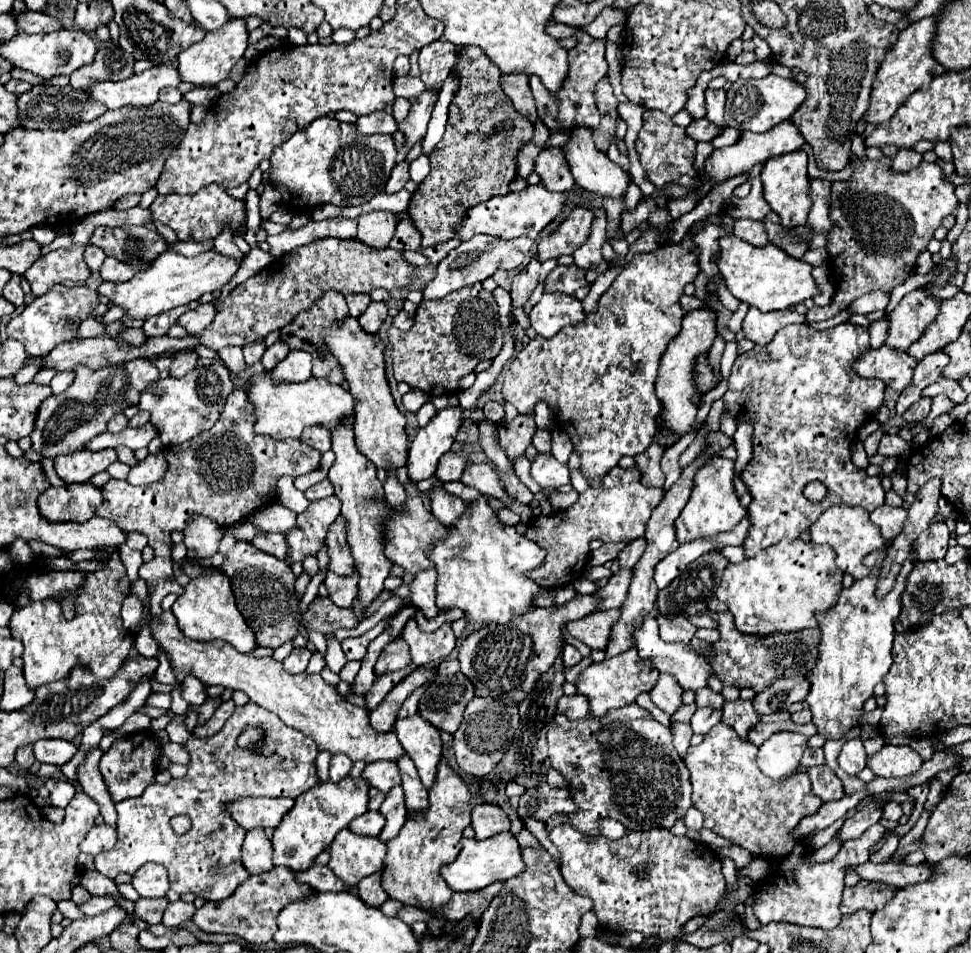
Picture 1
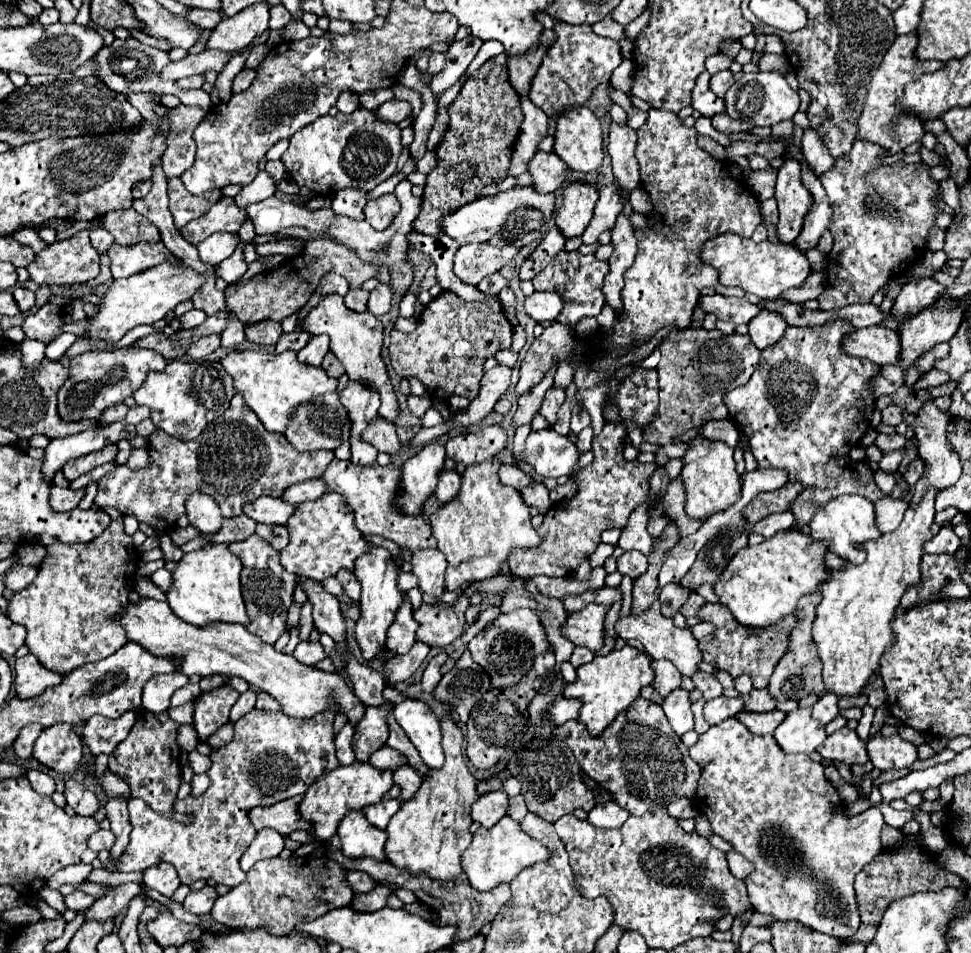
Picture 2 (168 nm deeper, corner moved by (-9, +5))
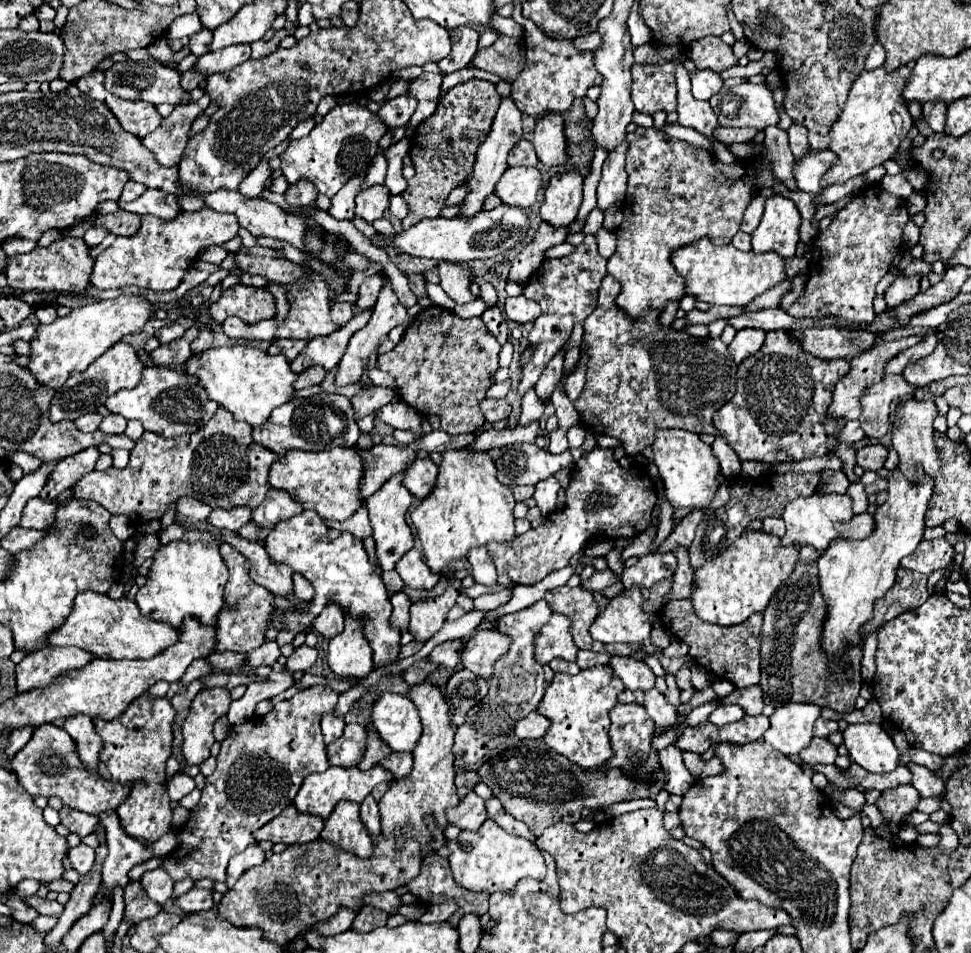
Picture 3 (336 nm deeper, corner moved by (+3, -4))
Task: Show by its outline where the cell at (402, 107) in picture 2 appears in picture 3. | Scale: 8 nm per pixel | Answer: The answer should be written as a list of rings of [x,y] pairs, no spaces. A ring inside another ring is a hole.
[[[399,95],[391,101],[385,101],[385,105],[379,109],[379,117],[381,121],[389,127],[389,129],[395,129],[395,127],[405,127],[415,111],[415,105],[417,101],[411,97],[411,95]]]

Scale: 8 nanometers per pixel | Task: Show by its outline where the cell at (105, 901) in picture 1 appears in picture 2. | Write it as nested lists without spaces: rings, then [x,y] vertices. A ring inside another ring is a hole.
[[[75,890],[73,894],[63,896],[63,902],[65,902],[65,906],[69,910],[85,910],[85,908],[89,908],[95,902],[95,898],[85,894],[85,892],[81,892],[81,890]]]

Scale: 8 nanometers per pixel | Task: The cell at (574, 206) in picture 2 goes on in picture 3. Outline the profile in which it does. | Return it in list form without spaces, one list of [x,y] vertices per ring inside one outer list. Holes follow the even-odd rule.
[[[577,171],[555,175],[545,189],[541,219],[553,227],[569,227],[583,201],[583,177]]]

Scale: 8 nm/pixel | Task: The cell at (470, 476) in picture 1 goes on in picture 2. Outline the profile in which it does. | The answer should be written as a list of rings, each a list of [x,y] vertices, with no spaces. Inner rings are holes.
[[[503,464],[503,466],[499,468],[499,478],[501,478],[501,484],[513,486],[513,488],[517,488],[517,490],[521,490],[521,488],[525,488],[525,486],[529,486],[529,484],[535,482],[535,480],[533,480],[529,474],[525,474],[521,468],[509,466],[509,464]]]

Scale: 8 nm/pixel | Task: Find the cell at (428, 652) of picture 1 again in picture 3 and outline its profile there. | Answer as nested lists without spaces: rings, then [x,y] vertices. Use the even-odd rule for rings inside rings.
[[[453,581],[441,597],[425,599],[411,605],[409,633],[413,635],[413,641],[425,643],[443,627],[447,611],[457,603],[459,589],[461,589],[461,581]]]

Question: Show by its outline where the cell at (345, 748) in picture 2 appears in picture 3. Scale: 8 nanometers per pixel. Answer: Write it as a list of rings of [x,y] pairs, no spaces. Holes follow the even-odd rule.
[[[333,711],[327,713],[321,719],[321,729],[323,729],[323,735],[325,735],[325,745],[331,745],[333,741],[337,741],[343,735],[343,727],[345,727],[343,717],[335,717]]]

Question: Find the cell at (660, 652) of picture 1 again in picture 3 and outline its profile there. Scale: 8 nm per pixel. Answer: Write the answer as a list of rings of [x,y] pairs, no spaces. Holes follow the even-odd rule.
[[[623,589],[619,595],[611,597],[609,599],[609,605],[605,609],[605,613],[601,613],[595,623],[591,625],[589,633],[593,639],[599,639],[603,643],[627,643],[627,645],[639,645],[639,649],[645,653],[645,655],[655,655],[655,653],[661,653],[663,649],[657,647],[653,641],[651,641],[651,623],[649,623],[649,615],[641,609],[643,605],[643,597],[641,597],[641,591],[639,589]]]

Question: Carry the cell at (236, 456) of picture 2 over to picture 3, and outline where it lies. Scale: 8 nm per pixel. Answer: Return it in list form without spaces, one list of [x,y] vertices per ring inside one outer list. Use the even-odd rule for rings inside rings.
[[[219,407],[217,413],[213,415],[213,419],[203,429],[199,429],[191,435],[185,435],[185,437],[165,439],[157,433],[145,431],[141,435],[141,439],[135,441],[135,447],[131,449],[131,457],[129,457],[127,467],[123,467],[123,469],[111,467],[107,471],[91,471],[77,481],[77,485],[73,487],[73,493],[77,499],[95,501],[95,503],[103,505],[111,515],[125,515],[133,521],[161,519],[165,515],[165,511],[169,509],[169,505],[175,503],[183,495],[195,497],[197,501],[211,505],[211,509],[217,509],[217,507],[233,509],[239,505],[247,505],[247,507],[255,509],[257,505],[263,503],[263,499],[267,497],[267,493],[271,489],[269,469],[279,457],[273,451],[255,443],[251,437],[251,431],[253,431],[251,425],[235,421],[233,415],[225,407]]]

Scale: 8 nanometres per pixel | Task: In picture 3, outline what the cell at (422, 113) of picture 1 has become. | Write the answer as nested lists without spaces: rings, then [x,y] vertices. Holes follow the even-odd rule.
[[[457,29],[453,31],[451,35],[451,53],[441,59],[437,65],[439,65],[439,71],[443,75],[447,73],[453,73],[457,69],[463,69],[471,63],[473,55],[477,53],[477,33],[473,33],[473,29]]]

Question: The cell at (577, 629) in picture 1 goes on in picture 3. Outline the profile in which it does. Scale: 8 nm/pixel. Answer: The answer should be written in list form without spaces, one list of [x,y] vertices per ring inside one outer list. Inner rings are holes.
[[[555,613],[549,623],[541,629],[537,637],[537,661],[549,663],[555,657],[561,657],[565,661],[577,659],[577,645],[571,635],[571,621],[569,617],[563,617],[561,613]]]

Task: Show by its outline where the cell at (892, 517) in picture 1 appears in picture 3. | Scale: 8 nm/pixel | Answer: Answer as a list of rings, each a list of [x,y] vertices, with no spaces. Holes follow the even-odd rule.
[[[859,513],[853,517],[853,521],[849,521],[849,529],[845,529],[845,533],[849,533],[849,539],[865,539],[873,533],[875,529],[875,517],[871,513]]]

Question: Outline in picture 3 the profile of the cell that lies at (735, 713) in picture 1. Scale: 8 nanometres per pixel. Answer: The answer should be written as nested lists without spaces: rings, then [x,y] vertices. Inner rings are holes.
[[[749,687],[749,689],[735,689],[729,697],[725,697],[727,703],[737,703],[745,715],[759,715],[763,711],[763,699],[761,699],[761,687]]]

